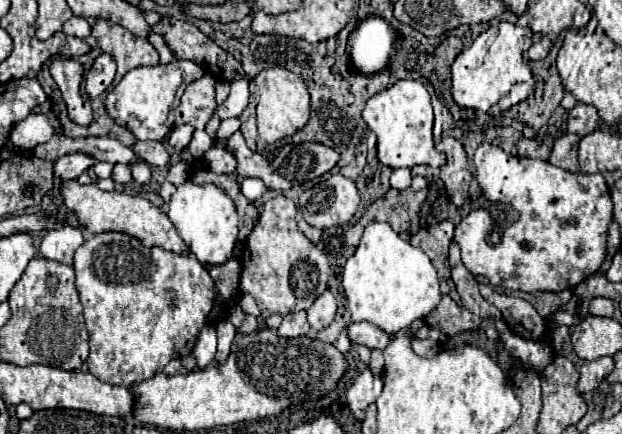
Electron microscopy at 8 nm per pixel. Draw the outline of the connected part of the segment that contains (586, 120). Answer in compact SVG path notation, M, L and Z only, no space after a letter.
M576 104L568 112L568 132L578 134L580 138L594 132L598 126L600 126L600 120L598 120L598 112L594 106Z

